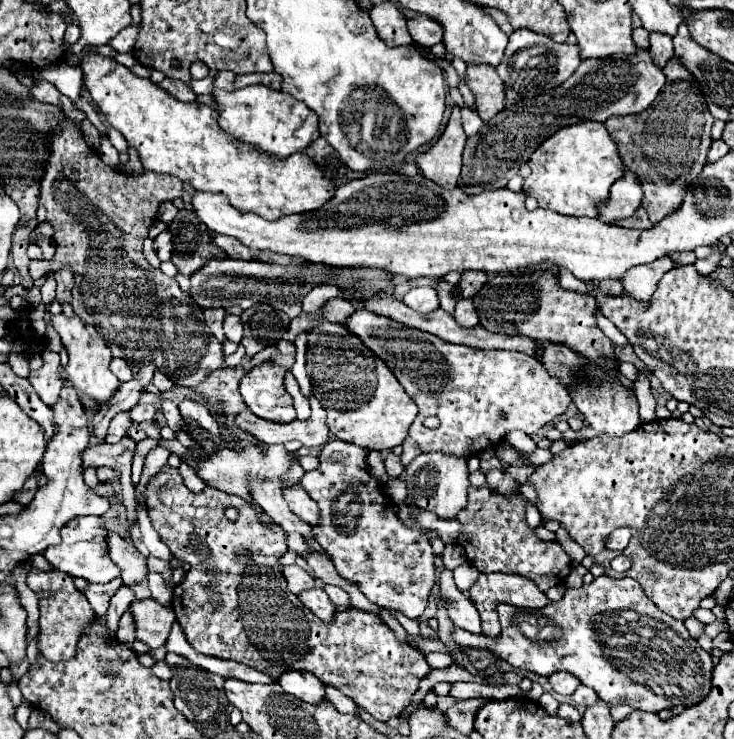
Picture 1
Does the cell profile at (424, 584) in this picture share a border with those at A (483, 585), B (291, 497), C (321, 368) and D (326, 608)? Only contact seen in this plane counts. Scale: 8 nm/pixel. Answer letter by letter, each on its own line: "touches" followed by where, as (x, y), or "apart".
A: apart
B: touches (313, 501)
C: touches (352, 443)
D: apart

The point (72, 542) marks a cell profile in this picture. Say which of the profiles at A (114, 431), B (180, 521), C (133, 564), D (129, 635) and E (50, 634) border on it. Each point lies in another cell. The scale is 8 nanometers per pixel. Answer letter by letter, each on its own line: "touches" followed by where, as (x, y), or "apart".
A: apart
B: apart
C: touches (110, 555)
D: apart
E: touches (63, 572)

